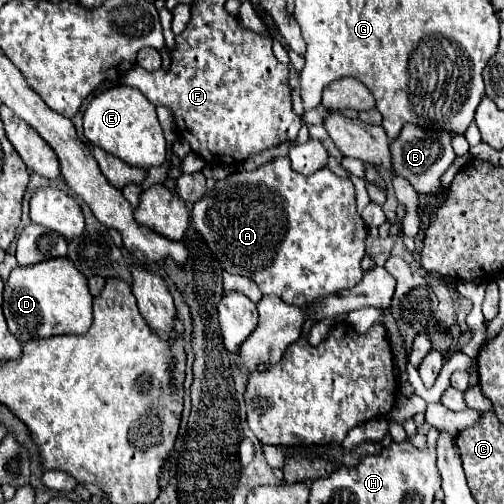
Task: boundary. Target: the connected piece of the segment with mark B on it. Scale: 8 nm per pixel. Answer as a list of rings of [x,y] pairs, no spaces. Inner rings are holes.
[[[406,125],[406,129],[402,129],[400,137],[394,143],[390,143],[394,173],[408,179],[418,195],[428,195],[428,197],[440,195],[444,191],[440,177],[446,173],[446,169],[450,169],[450,165],[456,159],[450,141],[452,141],[450,133],[442,133],[442,137],[440,137],[440,133],[430,133],[426,129]]]

